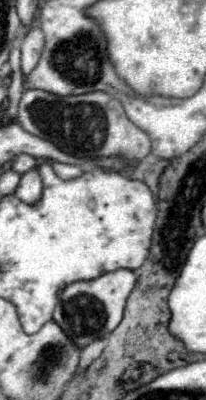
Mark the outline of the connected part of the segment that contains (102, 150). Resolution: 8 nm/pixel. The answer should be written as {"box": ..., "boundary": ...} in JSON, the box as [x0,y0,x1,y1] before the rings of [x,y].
{"box":[18,90,150,164],"boundary":[[[24,90],[18,106],[18,122],[26,132],[38,138],[46,138],[48,142],[54,142],[54,146],[58,146],[62,152],[74,154],[76,158],[122,158],[130,164],[136,164],[150,154],[150,136],[136,124],[132,124],[122,104],[106,92],[90,92],[62,98],[44,90]]]}

